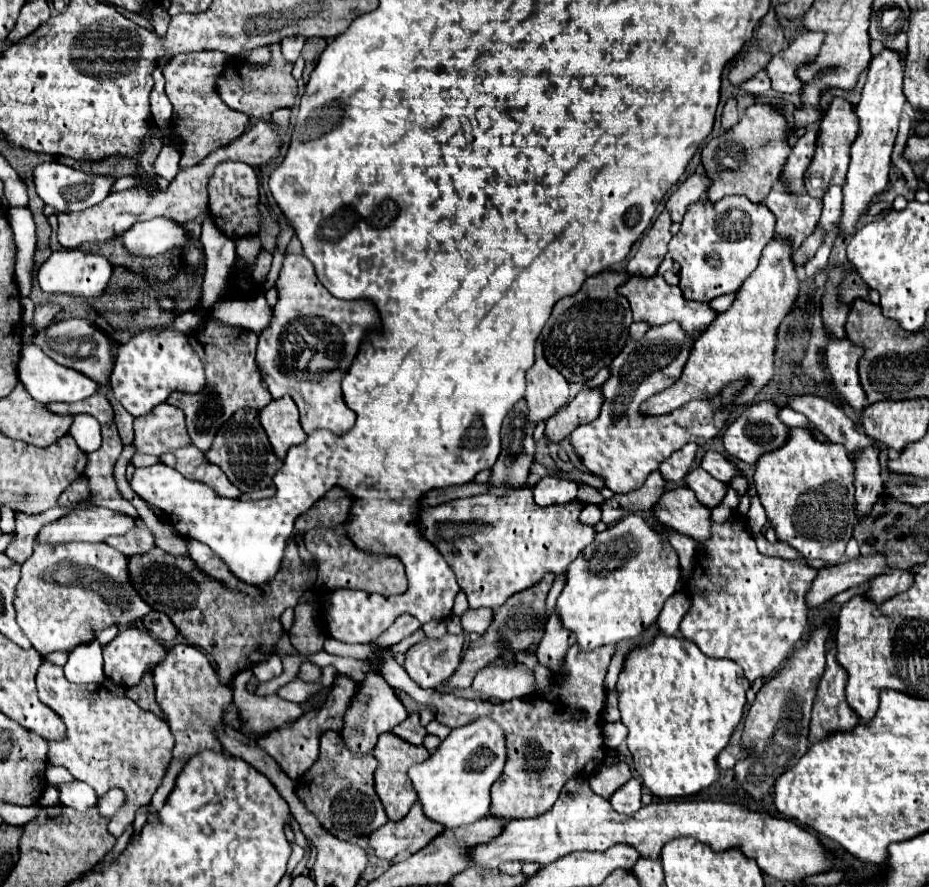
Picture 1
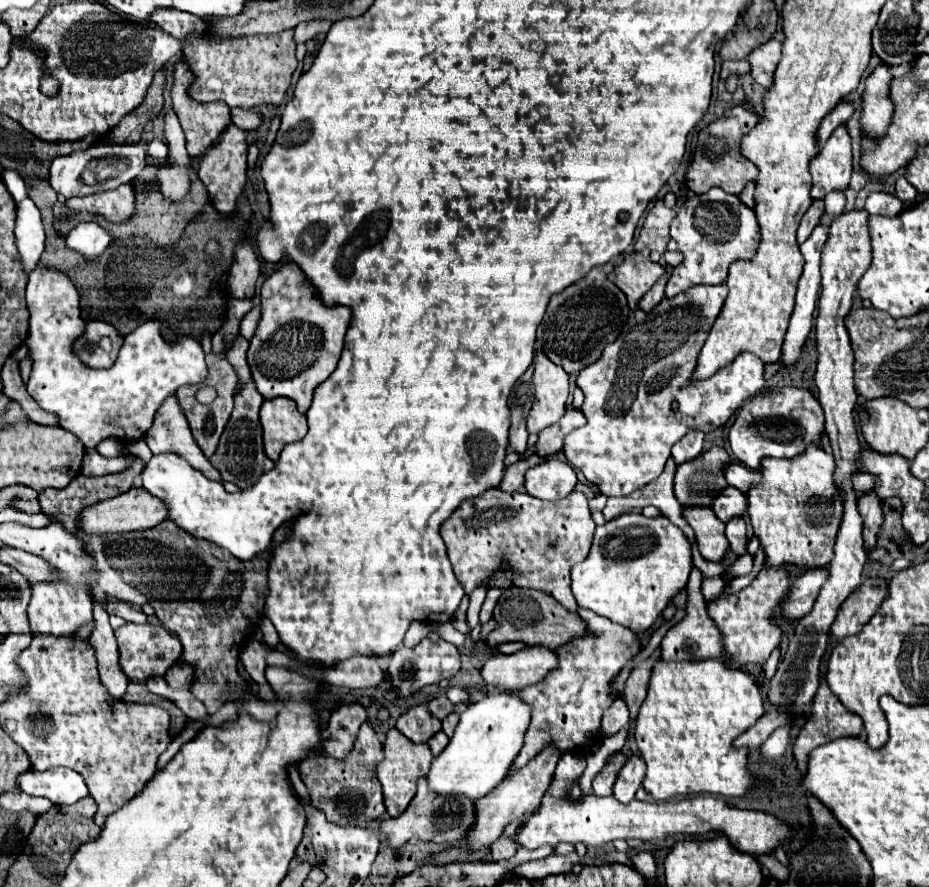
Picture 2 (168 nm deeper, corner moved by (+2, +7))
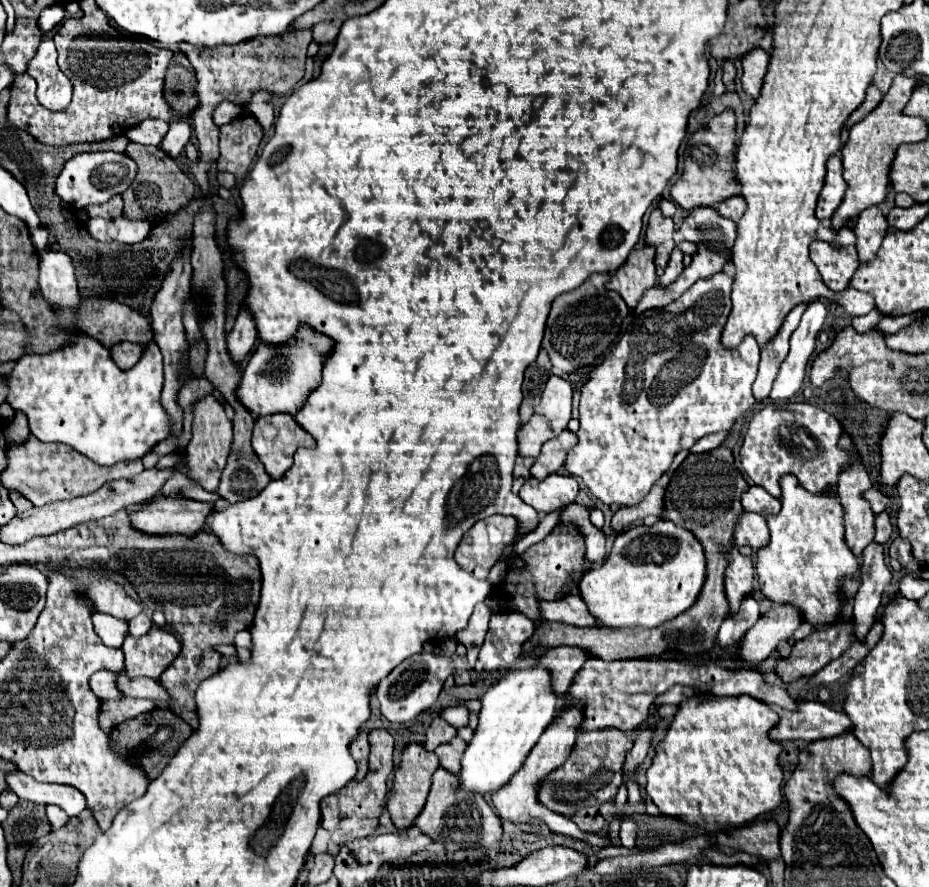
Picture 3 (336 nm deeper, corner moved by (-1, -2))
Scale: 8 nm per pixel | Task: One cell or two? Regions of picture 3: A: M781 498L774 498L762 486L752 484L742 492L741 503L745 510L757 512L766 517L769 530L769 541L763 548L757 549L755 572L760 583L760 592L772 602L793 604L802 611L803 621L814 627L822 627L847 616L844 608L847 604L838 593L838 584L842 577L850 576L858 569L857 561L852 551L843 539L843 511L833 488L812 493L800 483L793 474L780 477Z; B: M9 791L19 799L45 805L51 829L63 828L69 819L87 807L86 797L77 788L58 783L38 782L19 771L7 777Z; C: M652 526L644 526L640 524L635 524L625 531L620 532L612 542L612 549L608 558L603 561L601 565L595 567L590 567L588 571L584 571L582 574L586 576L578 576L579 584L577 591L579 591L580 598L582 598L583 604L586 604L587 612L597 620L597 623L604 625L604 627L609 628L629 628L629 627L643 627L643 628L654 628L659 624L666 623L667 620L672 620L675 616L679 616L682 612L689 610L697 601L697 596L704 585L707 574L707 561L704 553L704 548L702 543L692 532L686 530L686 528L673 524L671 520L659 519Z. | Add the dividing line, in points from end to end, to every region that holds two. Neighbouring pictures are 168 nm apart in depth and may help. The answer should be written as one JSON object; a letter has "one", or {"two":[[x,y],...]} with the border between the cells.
{"A":{"two":[[779,498],[780,507],[778,511],[766,517]]},"B":{"two":[[45,805],[55,804],[70,817]]},"C":"one"}

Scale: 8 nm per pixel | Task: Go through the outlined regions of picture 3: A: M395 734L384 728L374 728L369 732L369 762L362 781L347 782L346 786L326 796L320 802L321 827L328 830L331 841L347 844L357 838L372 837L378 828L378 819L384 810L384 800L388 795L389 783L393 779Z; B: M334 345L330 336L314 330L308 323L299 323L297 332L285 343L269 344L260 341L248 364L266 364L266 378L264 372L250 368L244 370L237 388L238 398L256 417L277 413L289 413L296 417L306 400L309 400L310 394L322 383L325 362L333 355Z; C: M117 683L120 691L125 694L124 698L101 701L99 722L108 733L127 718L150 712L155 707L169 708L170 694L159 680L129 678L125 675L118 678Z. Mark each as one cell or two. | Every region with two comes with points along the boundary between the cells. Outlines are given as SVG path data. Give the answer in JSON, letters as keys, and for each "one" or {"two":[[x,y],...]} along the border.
{"A":"one","B":"one","C":{"two":[[125,695],[136,698],[149,698],[157,706]]}}

